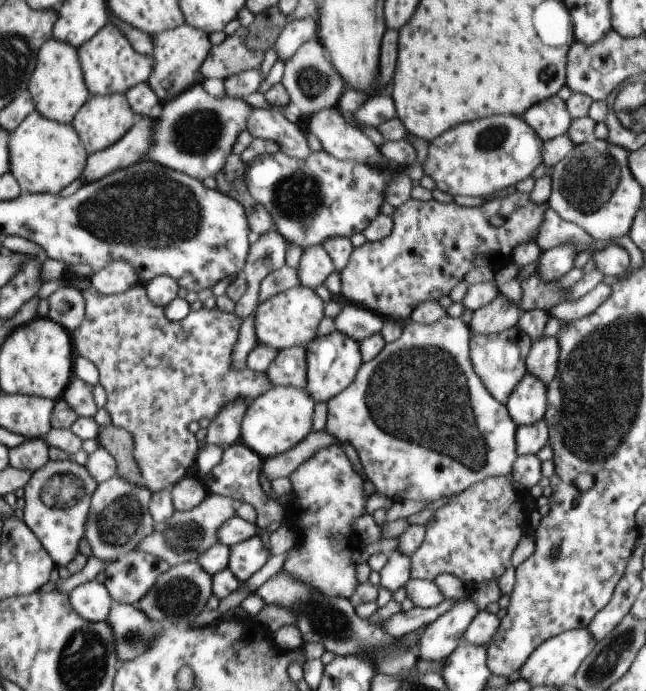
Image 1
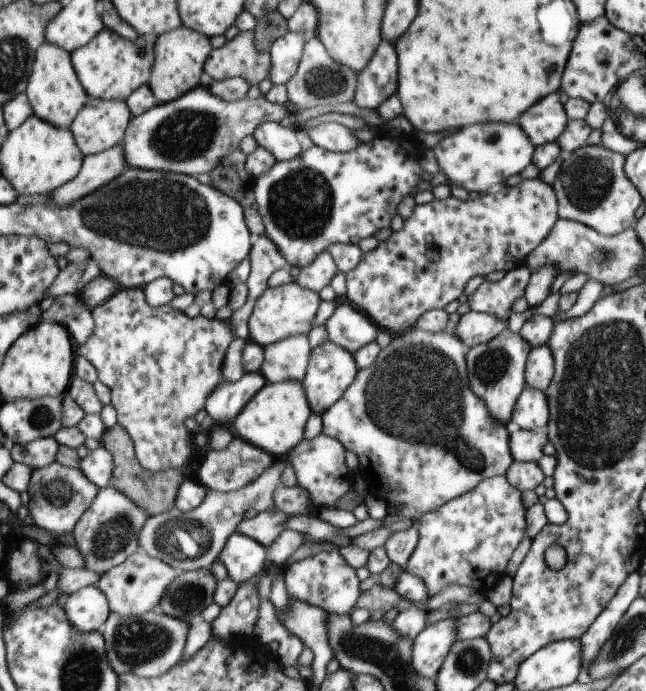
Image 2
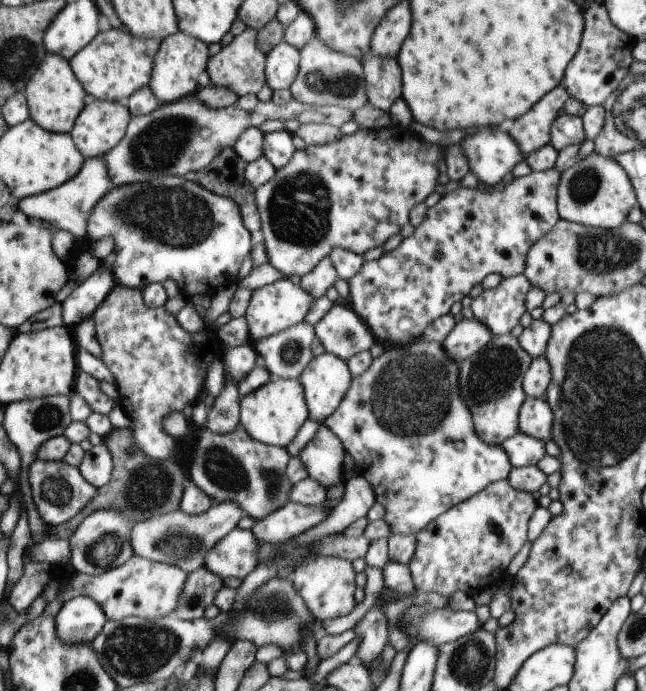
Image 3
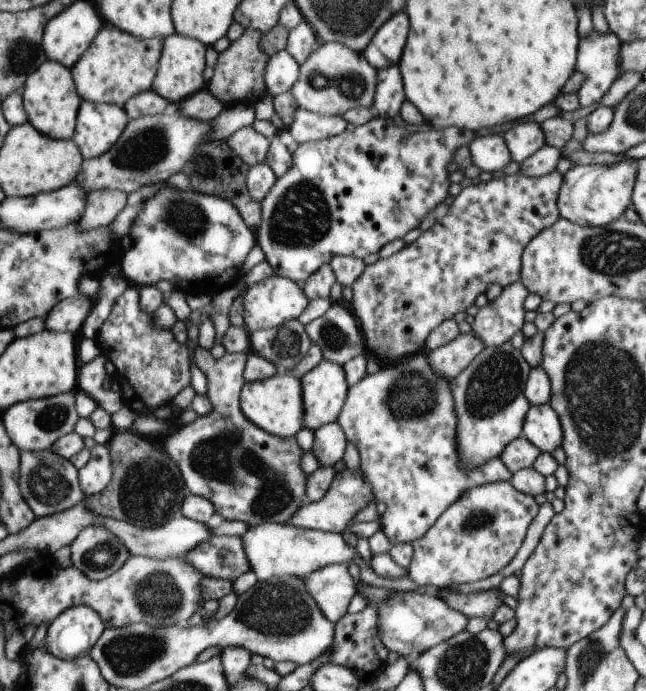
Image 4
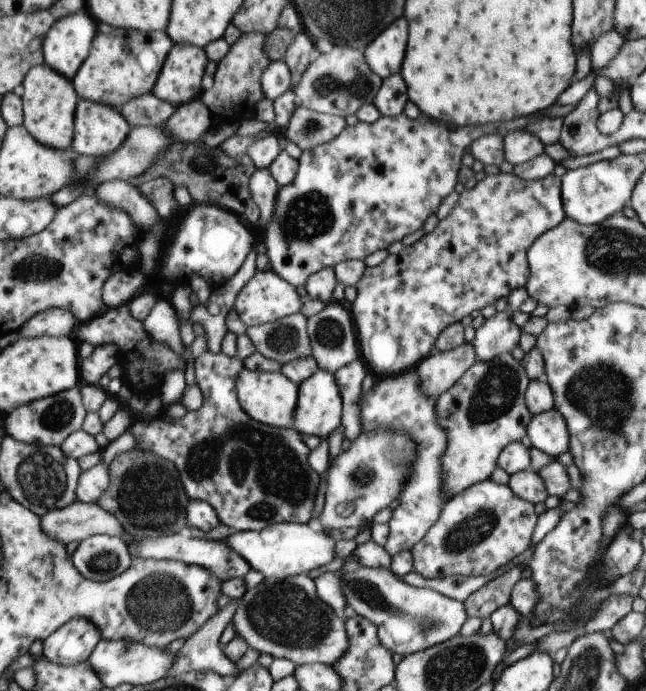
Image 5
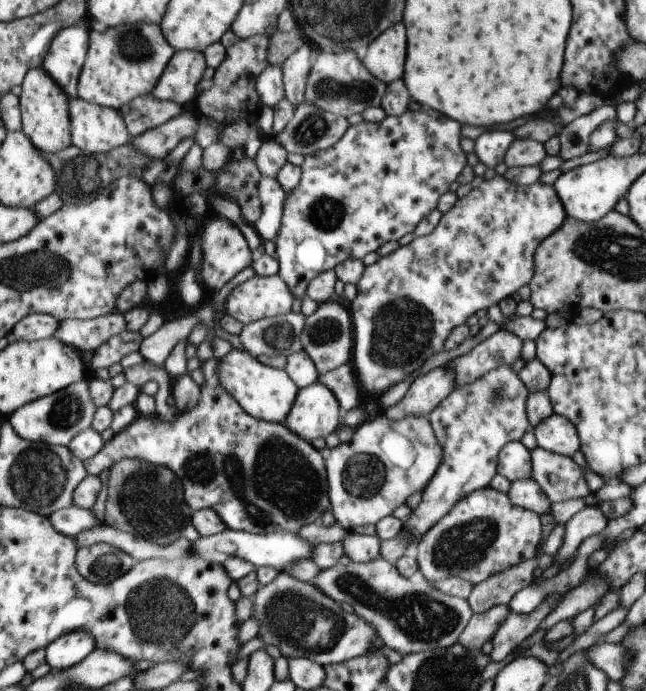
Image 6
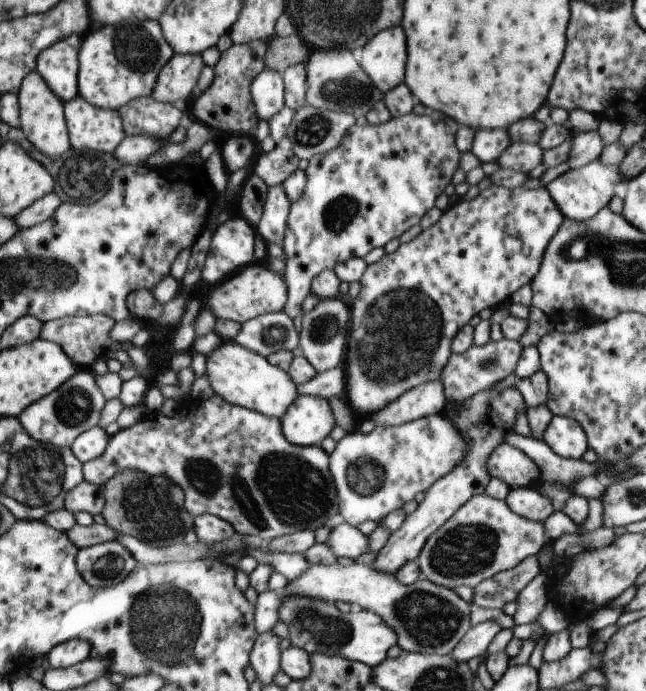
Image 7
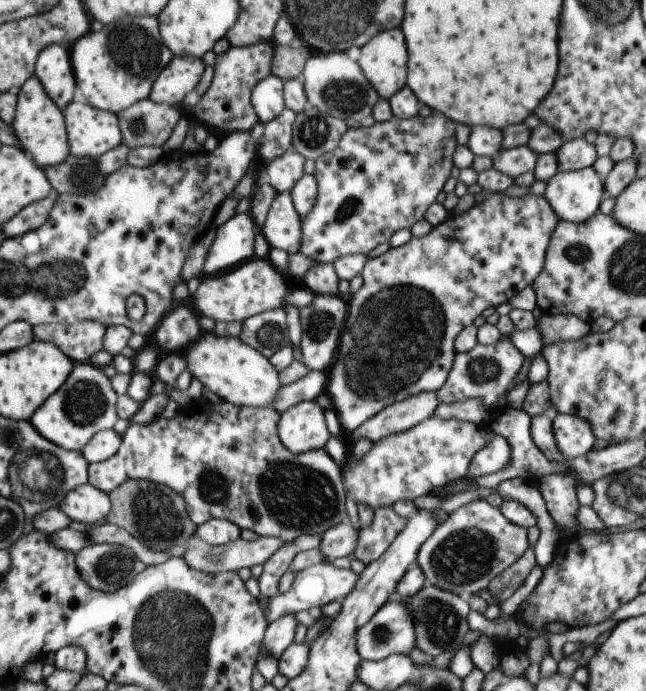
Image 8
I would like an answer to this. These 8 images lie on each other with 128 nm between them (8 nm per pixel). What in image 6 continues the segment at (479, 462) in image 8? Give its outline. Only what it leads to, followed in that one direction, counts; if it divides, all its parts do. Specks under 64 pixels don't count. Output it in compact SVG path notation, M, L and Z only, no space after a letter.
M520 441L506 443L497 456L497 473L514 481L533 478L531 452Z

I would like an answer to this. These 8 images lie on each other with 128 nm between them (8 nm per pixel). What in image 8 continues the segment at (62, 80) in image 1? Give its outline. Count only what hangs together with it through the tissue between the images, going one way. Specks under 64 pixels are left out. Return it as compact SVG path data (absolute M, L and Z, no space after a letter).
M34 74L21 87L21 91L17 95L16 112L11 127L14 129L14 134L19 140L22 150L42 169L44 169L44 166L62 164L70 154L64 119L65 116L62 116L58 104L50 98L44 84L42 84L42 80Z

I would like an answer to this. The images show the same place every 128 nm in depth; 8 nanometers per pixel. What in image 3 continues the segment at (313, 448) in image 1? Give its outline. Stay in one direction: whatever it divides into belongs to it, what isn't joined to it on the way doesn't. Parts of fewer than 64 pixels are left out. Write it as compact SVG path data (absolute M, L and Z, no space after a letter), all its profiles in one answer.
M234 501L214 502L206 513L190 517L176 510L140 521L132 526L131 542L138 556L153 561L178 565L189 574L204 566L206 556L230 531L237 529L238 521L246 514Z

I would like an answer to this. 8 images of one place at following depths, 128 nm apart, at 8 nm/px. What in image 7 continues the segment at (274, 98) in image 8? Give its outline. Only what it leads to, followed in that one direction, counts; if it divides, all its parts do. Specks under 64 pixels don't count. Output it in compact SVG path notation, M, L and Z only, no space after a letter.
M265 68L252 81L251 97L260 121L268 121L285 107L285 86L281 73Z

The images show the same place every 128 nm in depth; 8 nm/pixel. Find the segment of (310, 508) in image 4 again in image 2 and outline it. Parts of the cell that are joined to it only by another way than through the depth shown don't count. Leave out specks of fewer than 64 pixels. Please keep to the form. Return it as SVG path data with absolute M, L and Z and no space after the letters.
M273 506L271 509L258 513L252 519L244 519L238 525L237 531L267 547L285 532L287 529L286 520L289 516L292 515L288 515L283 510Z

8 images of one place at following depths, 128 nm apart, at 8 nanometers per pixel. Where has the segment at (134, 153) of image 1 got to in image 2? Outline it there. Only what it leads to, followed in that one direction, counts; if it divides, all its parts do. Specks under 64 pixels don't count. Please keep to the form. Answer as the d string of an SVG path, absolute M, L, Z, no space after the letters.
M121 144L104 152L84 157L84 164L78 176L60 189L52 191L49 194L53 198L51 202L56 202L62 207L73 205L77 200L112 182L127 169Z

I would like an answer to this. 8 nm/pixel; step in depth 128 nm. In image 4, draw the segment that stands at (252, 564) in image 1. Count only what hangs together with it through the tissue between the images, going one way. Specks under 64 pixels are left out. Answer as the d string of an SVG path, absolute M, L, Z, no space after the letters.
M212 536L200 546L190 549L185 560L204 577L235 581L251 570L240 537Z

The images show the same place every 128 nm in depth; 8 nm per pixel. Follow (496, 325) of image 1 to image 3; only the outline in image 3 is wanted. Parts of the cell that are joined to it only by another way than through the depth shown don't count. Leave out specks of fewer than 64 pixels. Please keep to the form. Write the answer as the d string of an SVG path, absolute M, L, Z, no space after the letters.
M463 319L454 325L450 334L444 339L441 347L448 355L448 358L458 365L463 360L470 358L472 354L476 354L478 350L484 348L490 339L492 333L487 326L476 319Z

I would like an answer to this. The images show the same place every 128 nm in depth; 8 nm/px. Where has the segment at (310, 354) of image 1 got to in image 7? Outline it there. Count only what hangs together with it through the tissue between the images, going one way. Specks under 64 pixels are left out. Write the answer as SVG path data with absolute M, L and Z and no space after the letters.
M298 395L281 418L282 434L293 445L320 446L335 422L328 399Z

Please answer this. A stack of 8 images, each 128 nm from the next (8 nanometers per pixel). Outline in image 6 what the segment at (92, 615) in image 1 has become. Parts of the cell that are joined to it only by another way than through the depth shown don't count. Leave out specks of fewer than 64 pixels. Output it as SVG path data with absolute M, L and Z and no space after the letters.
M76 631L68 635L62 635L60 639L50 643L45 648L45 661L52 669L66 671L88 658L96 649L96 642L92 634Z

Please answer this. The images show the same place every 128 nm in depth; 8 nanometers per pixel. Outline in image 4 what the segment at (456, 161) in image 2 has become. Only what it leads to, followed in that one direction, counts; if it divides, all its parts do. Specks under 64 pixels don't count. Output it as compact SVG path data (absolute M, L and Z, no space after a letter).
M498 134L476 136L469 144L472 162L486 172L500 172L512 161L504 137Z

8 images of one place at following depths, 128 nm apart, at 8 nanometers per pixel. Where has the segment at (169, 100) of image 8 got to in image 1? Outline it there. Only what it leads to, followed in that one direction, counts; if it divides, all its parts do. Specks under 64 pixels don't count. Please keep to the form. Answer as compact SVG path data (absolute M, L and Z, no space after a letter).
M186 22L181 27L162 31L152 38L155 63L147 83L162 103L176 99L196 82L196 72L201 69L200 64L208 56L212 44L204 30L194 28L194 25L188 25Z

